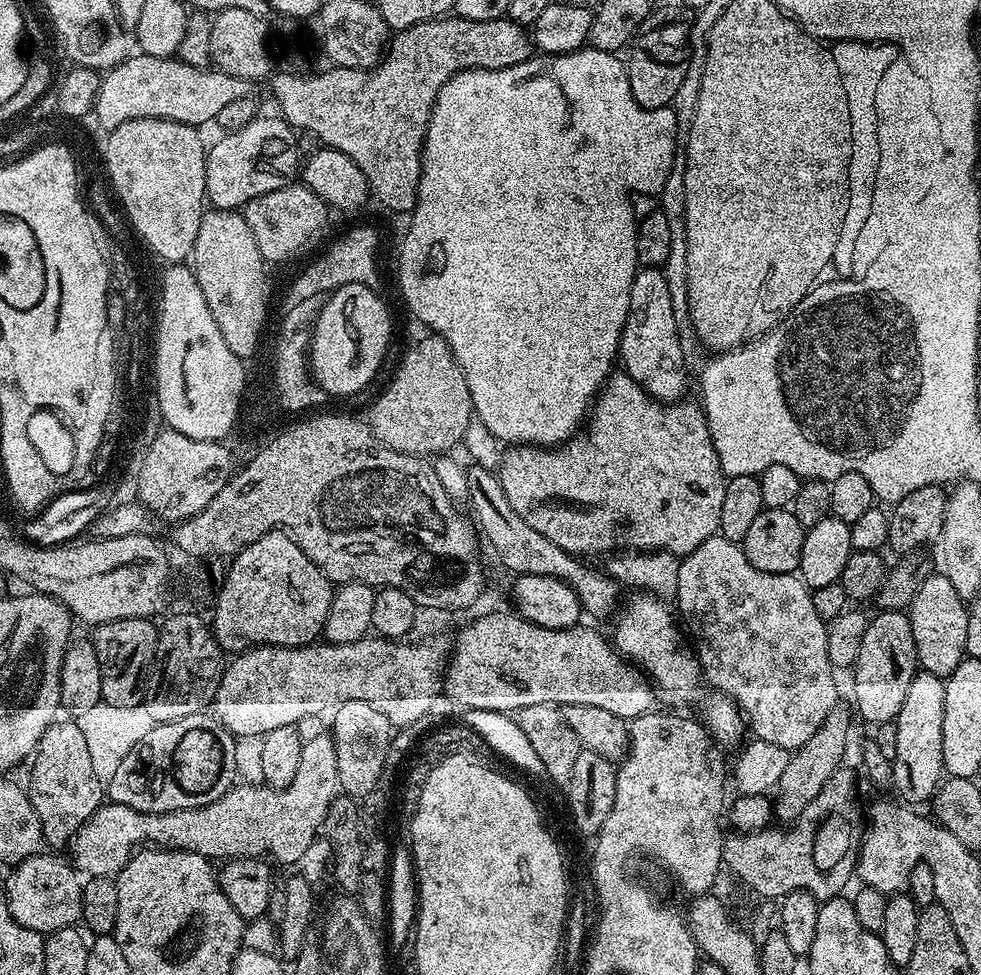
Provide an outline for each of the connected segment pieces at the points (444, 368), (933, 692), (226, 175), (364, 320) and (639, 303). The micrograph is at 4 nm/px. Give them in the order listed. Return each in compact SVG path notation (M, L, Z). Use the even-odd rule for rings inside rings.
M424 334L420 341L409 350L400 364L400 369L392 376L392 381L384 388L384 393L372 404L372 420L374 435L380 443L388 448L398 450L402 454L435 458L440 453L451 453L452 447L459 445L466 434L466 426L474 419L470 386L466 386L466 378L462 374L462 366L458 362L450 346L441 336Z
M917 671L910 682L910 691L902 701L902 710L898 710L894 721L896 741L891 756L892 788L901 801L912 806L920 806L923 800L924 803L931 801L946 776L942 762L942 718L946 715L944 681L945 677Z
M257 116L225 136L205 155L206 192L211 207L235 211L256 197L284 189L293 183L300 170L295 129L281 117Z
M346 285L331 293L312 331L310 367L316 385L329 397L352 396L376 376L392 340L392 316L375 287Z
M660 268L639 269L631 282L630 314L620 339L618 356L623 369L660 403L677 403L685 397L688 386L682 347L663 271Z

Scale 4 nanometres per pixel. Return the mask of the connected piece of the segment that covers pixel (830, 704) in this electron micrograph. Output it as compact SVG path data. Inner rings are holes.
M717 534L706 538L698 550L681 559L674 604L678 612L680 607L696 639L694 651L700 661L703 679L707 683L709 680L719 695L728 696L736 703L757 741L774 742L774 746L795 750L814 738L832 709L837 707L837 673L826 651L828 625L818 610L814 610L812 592L799 575L758 570L758 566L746 558L737 541Z

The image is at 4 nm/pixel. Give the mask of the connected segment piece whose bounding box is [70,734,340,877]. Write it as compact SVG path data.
M325 734L304 741L302 762L298 762L298 774L294 774L294 782L290 782L290 786L273 788L263 783L260 784L237 783L229 792L222 794L222 798L201 808L183 808L180 812L139 812L130 806L105 802L72 837L71 863L85 877L115 877L124 869L126 862L135 852L141 851L145 846L155 846L159 849L171 848L182 852L197 852L216 862L224 862L229 858L273 856L280 864L296 866L302 854L317 843L318 839L315 835L317 827L320 826L321 817L327 816L327 812L337 800L340 792L338 758L331 735Z

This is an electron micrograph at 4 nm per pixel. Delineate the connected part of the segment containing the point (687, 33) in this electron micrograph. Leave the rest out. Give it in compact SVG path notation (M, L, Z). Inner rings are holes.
M668 6L665 12L653 11L645 18L644 27L633 39L627 53L629 56L626 56L630 90L638 106L667 108L675 101L678 86L682 86L682 78L686 78L688 69L693 19L689 9L675 6Z

